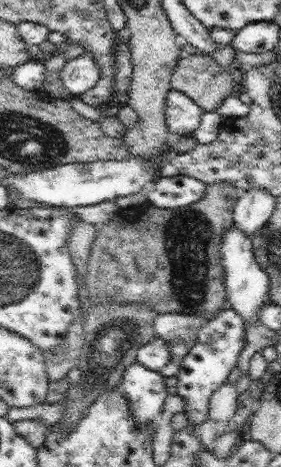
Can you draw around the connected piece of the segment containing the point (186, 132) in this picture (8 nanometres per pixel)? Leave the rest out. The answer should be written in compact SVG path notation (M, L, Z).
M172 88L166 96L165 120L172 138L193 136L203 109L186 94Z

